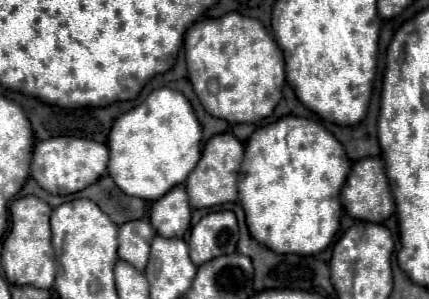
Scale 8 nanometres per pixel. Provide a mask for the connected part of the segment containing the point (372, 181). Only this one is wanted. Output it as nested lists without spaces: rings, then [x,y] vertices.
[[[363,158],[353,164],[345,188],[341,188],[341,204],[355,220],[383,222],[395,212],[381,158]]]

